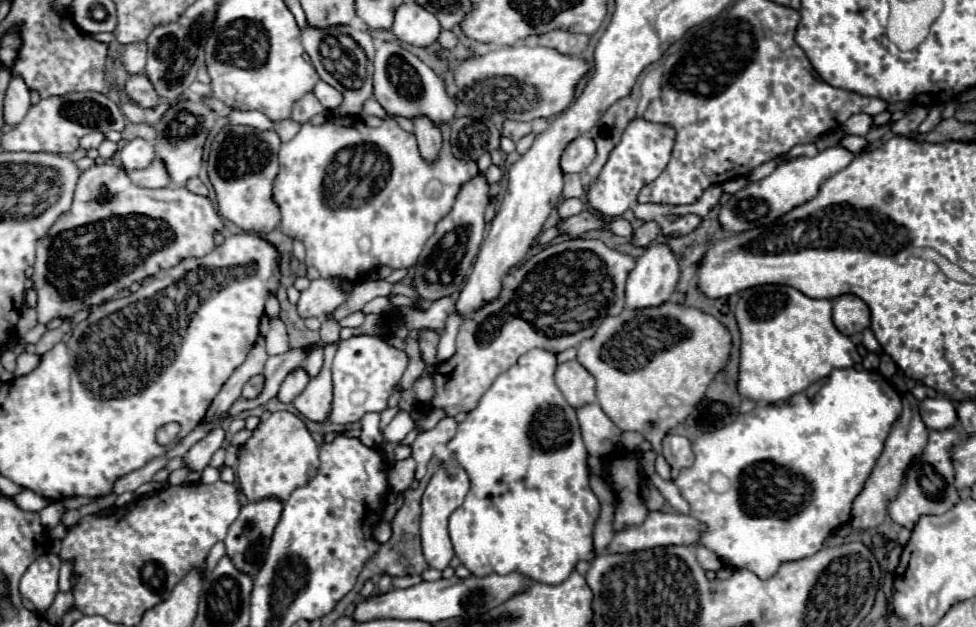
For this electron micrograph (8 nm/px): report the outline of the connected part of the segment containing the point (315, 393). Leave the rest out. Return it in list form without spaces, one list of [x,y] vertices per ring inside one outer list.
[[[342,337],[336,341],[336,343],[330,343],[324,347],[324,367],[320,371],[320,375],[316,379],[310,379],[308,387],[304,389],[304,393],[300,397],[294,399],[294,407],[310,421],[314,423],[326,423],[328,421],[328,411],[332,409],[332,375],[330,375],[330,365],[332,365],[332,359],[334,359],[334,353],[336,353],[336,347],[338,343],[342,341]]]

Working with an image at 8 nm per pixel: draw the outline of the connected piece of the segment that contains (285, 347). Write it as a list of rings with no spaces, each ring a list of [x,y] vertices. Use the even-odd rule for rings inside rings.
[[[274,319],[270,321],[270,333],[266,337],[266,351],[270,355],[276,355],[276,353],[288,353],[290,351],[290,345],[288,345],[288,333],[286,333],[286,327],[280,319]]]

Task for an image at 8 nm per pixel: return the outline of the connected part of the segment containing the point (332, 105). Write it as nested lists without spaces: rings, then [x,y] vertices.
[[[318,81],[318,83],[316,83],[314,95],[318,97],[318,101],[320,101],[320,103],[324,105],[324,109],[328,109],[328,111],[336,109],[336,107],[342,103],[342,95],[340,95],[334,87],[330,87],[328,83],[324,83],[324,81]]]

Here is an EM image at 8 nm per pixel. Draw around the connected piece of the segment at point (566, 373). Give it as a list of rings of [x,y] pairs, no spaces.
[[[576,359],[560,363],[556,369],[556,385],[572,407],[596,401],[596,379]]]

